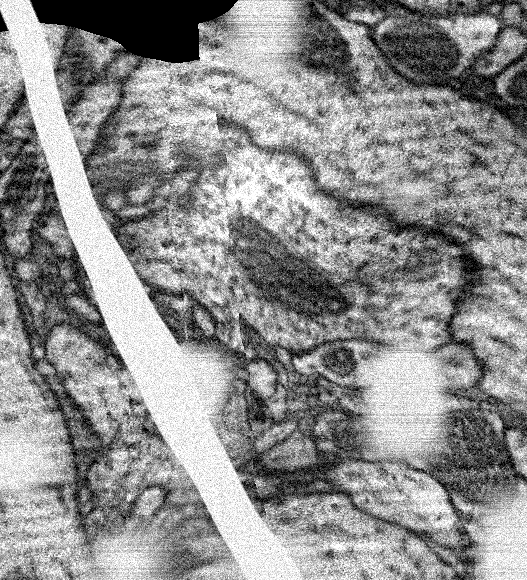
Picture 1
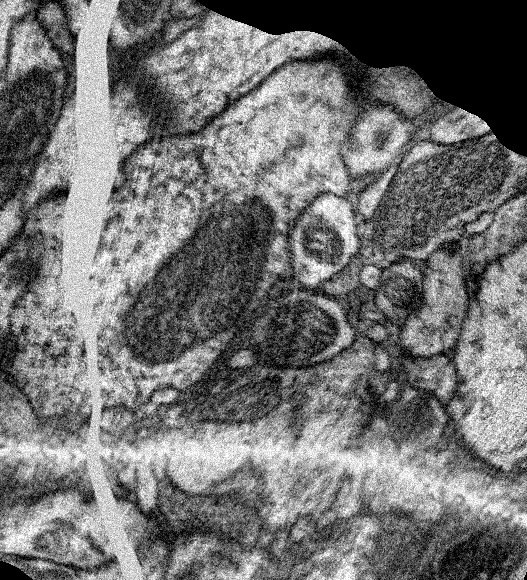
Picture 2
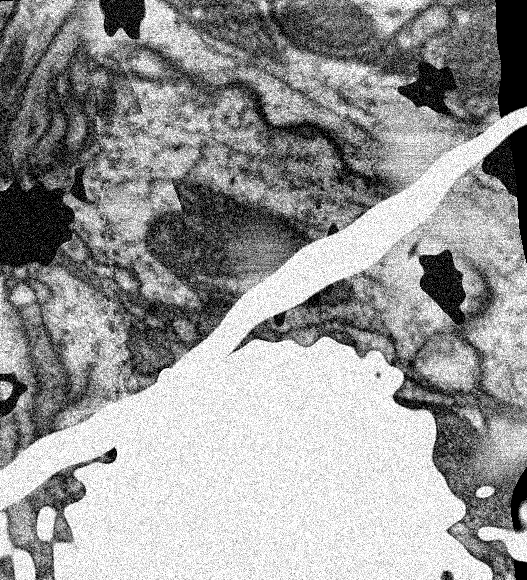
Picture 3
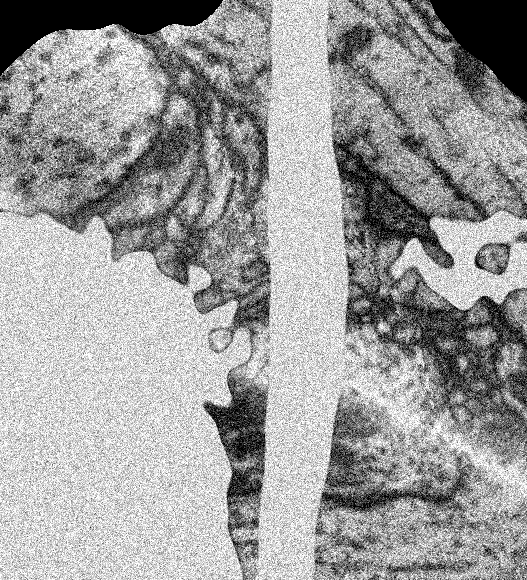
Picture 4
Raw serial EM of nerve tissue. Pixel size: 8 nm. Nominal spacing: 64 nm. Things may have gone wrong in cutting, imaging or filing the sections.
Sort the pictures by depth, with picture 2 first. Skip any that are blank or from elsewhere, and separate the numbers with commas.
2, 3, 1, 4

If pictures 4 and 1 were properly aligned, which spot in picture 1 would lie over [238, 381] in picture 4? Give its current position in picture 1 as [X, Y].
[286, 297]

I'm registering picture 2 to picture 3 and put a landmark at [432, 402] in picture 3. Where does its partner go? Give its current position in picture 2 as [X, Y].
[388, 188]

